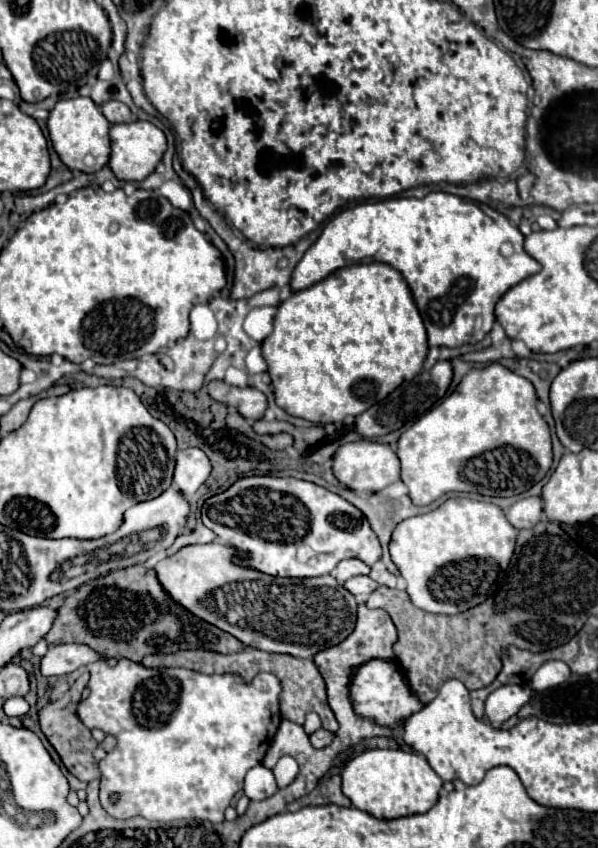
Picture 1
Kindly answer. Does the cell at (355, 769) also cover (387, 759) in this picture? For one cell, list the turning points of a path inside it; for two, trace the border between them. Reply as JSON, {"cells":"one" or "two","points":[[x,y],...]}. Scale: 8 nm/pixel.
{"cells":"one","points":[[367,758]]}

